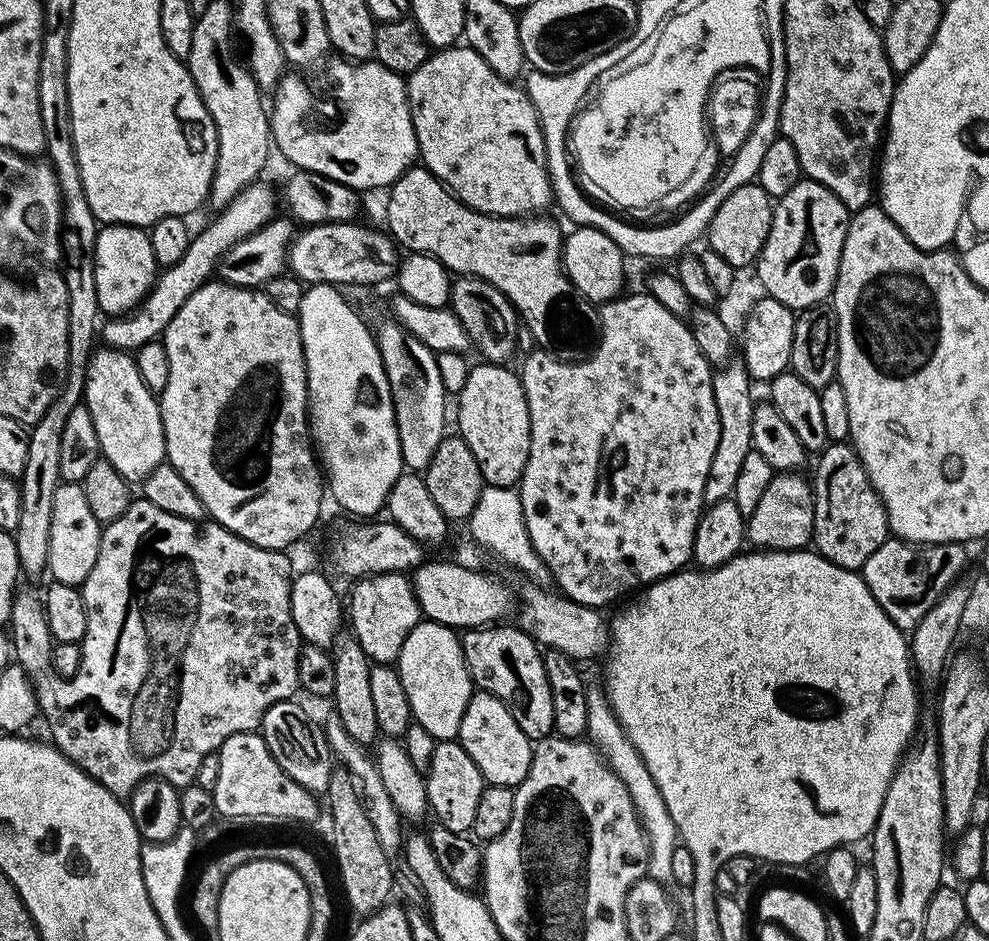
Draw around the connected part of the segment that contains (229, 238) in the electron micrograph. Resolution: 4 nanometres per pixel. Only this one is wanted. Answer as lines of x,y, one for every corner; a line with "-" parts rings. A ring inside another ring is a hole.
265,182
246,185
241,192
232,199
225,208
215,213
216,217
205,226
201,232
197,231
192,237
186,255
174,266
163,269
157,275
155,284
144,297
144,302
132,309
131,312
109,319
102,328
102,340
107,347
121,350
135,350
151,340
160,340
166,326
170,326
170,318
182,310
182,302
194,294
194,290
209,283
217,271
222,254
234,246
234,242
242,242
250,234
254,234
262,226
266,226
277,215
278,192

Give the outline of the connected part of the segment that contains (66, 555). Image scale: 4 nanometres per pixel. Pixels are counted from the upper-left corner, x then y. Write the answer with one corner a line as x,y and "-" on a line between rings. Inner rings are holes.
62,482
58,490
54,490
54,515
50,522
50,554
48,555
47,575
52,575
51,579
58,584
83,585
84,579
94,570
94,562
98,562
100,553
100,534
102,526
98,518
94,518
89,504
86,502
86,494
82,494
82,486
79,484
69,484

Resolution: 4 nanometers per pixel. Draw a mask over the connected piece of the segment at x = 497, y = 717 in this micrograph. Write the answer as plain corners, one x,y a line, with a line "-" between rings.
473,691
466,714
462,714
458,739
488,784
515,788
526,778
532,761
533,741
522,734
518,722
514,722
514,714
510,714
510,710
494,694

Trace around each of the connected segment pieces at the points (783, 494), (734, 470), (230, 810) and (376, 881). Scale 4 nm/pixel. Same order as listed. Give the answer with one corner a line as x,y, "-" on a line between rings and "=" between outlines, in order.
799,471
776,472
770,486
766,486
762,499
758,501
754,514
746,517
746,540
753,549
769,552
794,552
807,549
812,544
812,531
814,530
812,486
807,479
803,480
800,475
=
733,358
723,368
713,371
714,406
718,406
718,450
714,450
714,462
710,462
710,474
706,474
705,505
722,502
731,497
738,473
746,463
746,454
753,452
753,423
756,404
752,400
754,381
749,376
743,359
=
256,732
234,734
222,742
218,755
218,782
212,797
221,817
247,814
258,822
264,822
267,816
272,820
315,818
317,797
284,773
270,754
263,735
=
333,767
326,799
328,799
328,816
332,819
332,852
336,855
336,868
340,871
340,884
344,887
344,896
354,911
360,912
359,914
371,914
377,908
383,908
391,897
388,895
392,892
393,861
386,858
386,852
382,850
382,842
378,842
378,834
366,815
364,803
360,800
359,787
346,769

